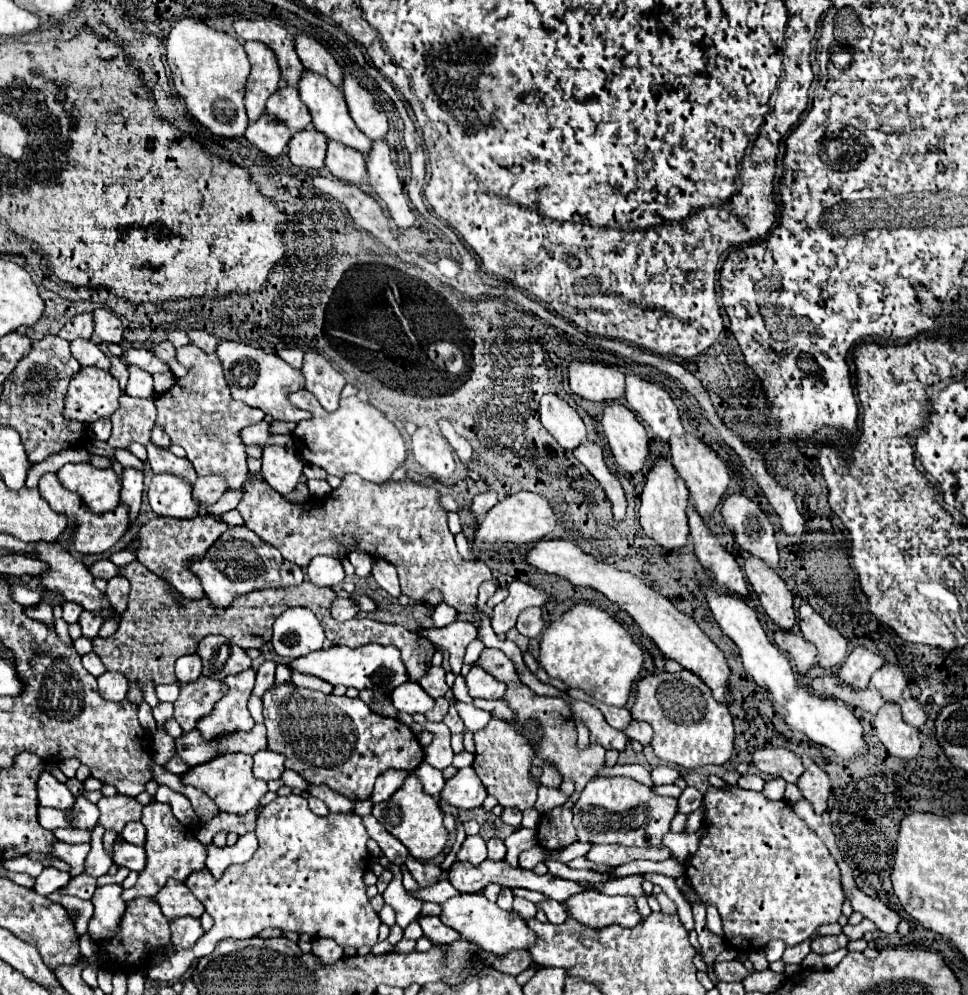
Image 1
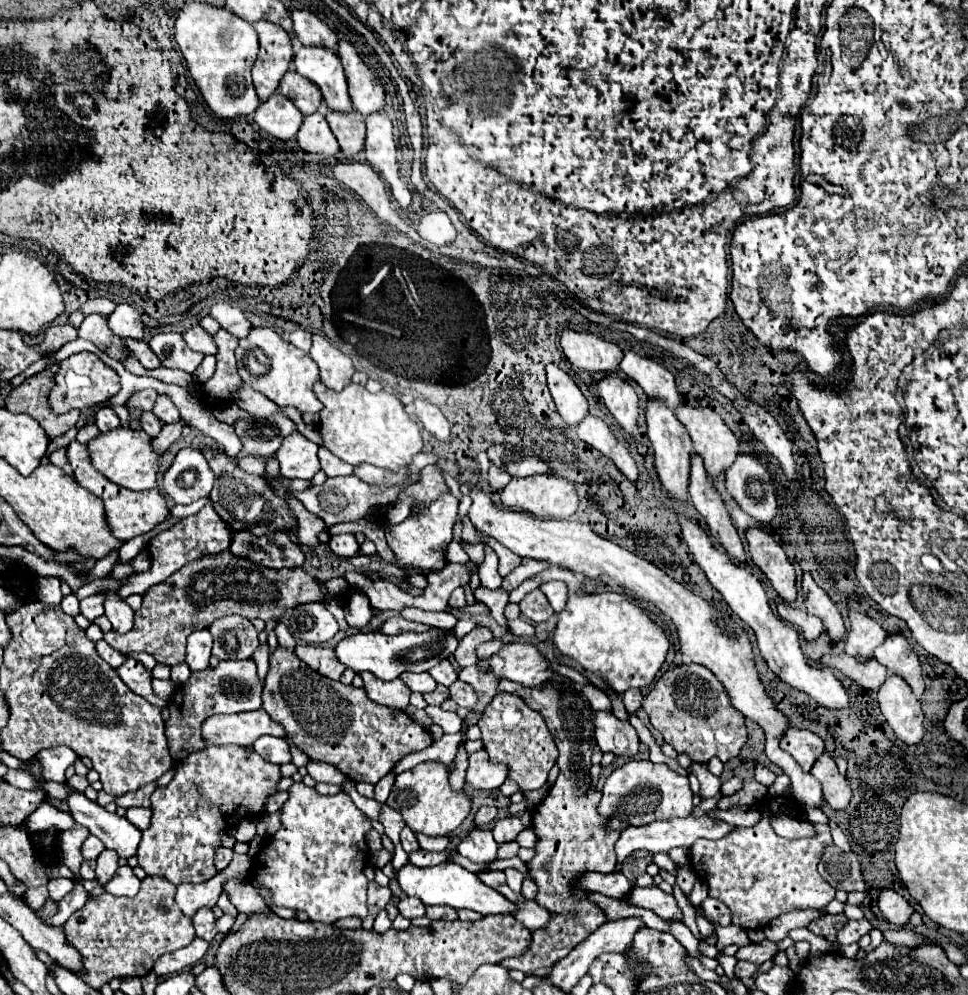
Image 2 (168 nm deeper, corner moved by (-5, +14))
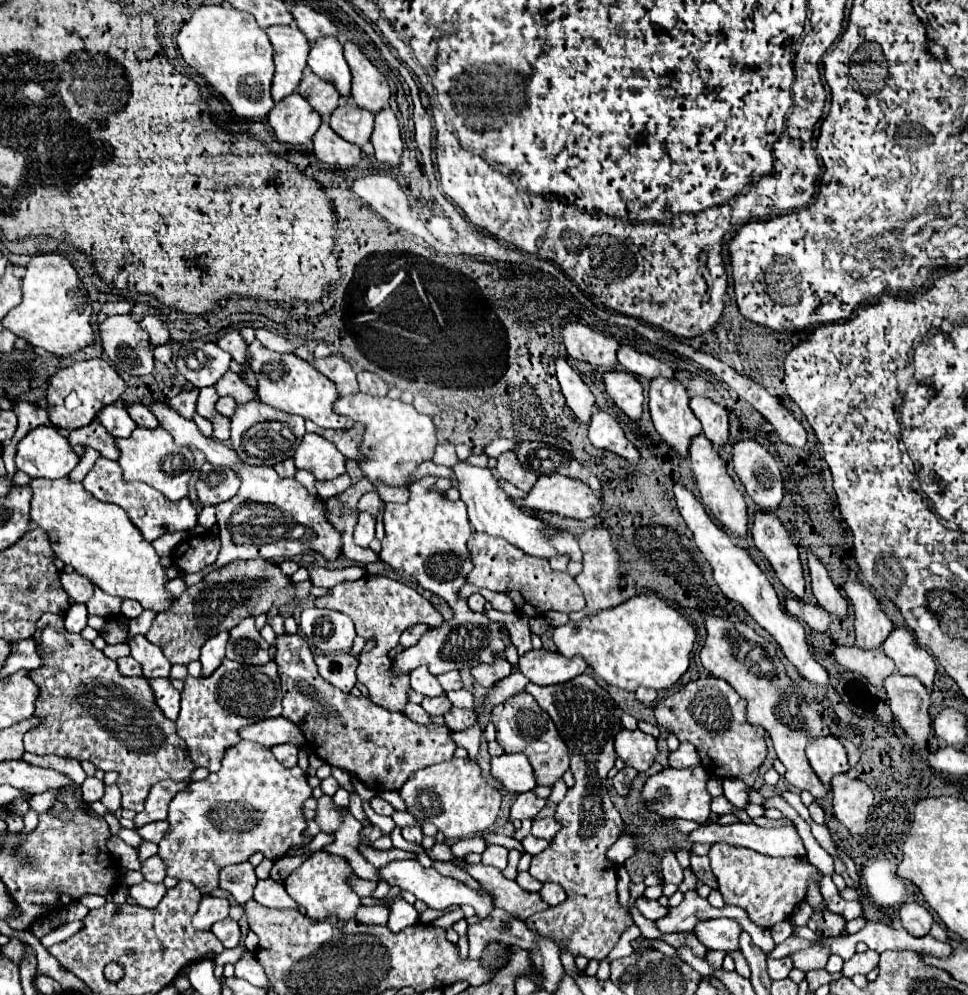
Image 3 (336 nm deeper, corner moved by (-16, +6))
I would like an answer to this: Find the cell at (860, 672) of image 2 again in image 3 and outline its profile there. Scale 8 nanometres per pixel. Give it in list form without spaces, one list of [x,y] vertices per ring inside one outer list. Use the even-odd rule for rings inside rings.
[[[838,646],[834,658],[850,672],[864,676],[872,686],[882,686],[894,672],[894,662],[882,650],[860,650],[856,646]]]

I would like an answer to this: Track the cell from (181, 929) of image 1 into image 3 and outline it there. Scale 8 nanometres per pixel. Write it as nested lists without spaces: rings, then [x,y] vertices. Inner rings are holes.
[[[232,918],[216,922],[212,926],[212,934],[222,942],[224,948],[236,948],[240,942],[240,926]]]

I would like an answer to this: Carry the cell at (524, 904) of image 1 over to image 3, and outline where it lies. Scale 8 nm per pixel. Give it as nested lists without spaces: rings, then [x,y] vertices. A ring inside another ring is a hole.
[[[544,884],[544,886],[542,886],[542,890],[540,890],[540,896],[542,896],[542,900],[544,900],[544,902],[548,902],[550,906],[560,904],[560,902],[566,898],[564,888],[562,888],[562,886],[558,886],[558,884]]]

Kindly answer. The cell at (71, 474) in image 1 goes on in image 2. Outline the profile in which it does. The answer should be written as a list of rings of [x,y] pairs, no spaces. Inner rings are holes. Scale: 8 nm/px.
[[[119,426],[117,430],[99,434],[87,446],[91,454],[91,464],[97,466],[97,470],[105,474],[111,482],[129,490],[149,490],[157,488],[157,472],[161,468],[159,456],[155,454],[151,442],[153,438],[149,438],[149,434],[145,434],[143,430],[135,430],[131,426],[127,428]]]

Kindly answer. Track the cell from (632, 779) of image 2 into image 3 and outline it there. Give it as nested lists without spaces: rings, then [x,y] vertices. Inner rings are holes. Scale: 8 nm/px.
[[[702,766],[676,770],[664,768],[662,772],[650,776],[640,792],[640,804],[646,812],[658,814],[660,818],[686,818],[704,824],[710,816],[710,794],[706,792],[708,772]]]

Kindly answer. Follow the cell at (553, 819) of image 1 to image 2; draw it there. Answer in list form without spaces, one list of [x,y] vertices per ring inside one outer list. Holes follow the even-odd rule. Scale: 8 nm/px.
[[[501,680],[499,688],[503,692],[513,692],[525,698],[533,710],[541,712],[545,718],[557,750],[557,766],[559,766],[559,778],[551,786],[551,794],[533,810],[533,832],[537,836],[535,844],[535,856],[527,862],[527,870],[531,880],[539,886],[537,902],[543,904],[551,914],[557,914],[549,926],[543,926],[541,930],[531,932],[531,944],[529,950],[521,958],[507,958],[501,962],[507,970],[521,970],[525,974],[537,974],[545,976],[549,968],[565,958],[579,942],[583,942],[589,934],[593,934],[601,924],[605,924],[607,916],[605,912],[587,898],[575,898],[577,890],[577,878],[581,878],[587,872],[601,872],[609,874],[615,868],[615,850],[613,844],[621,836],[621,830],[609,830],[609,820],[601,814],[597,814],[597,806],[601,802],[601,792],[597,792],[591,786],[591,754],[589,750],[589,738],[593,738],[593,708],[583,696],[581,686],[571,686],[565,682],[551,680],[549,686],[541,688],[525,688],[517,682]]]

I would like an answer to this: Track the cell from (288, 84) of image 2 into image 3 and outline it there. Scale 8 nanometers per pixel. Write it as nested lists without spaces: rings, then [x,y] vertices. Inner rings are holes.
[[[306,74],[302,78],[298,86],[298,94],[302,94],[324,120],[328,120],[328,116],[338,108],[340,102],[340,94],[336,92],[336,88],[330,82],[316,78],[314,74]]]

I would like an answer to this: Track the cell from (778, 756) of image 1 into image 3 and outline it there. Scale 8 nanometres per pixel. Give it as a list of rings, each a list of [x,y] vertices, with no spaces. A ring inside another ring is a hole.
[[[824,736],[824,738],[814,738],[806,746],[806,758],[816,772],[816,776],[828,786],[832,776],[848,772],[848,760],[846,760],[846,750],[840,744],[838,738],[834,736]]]

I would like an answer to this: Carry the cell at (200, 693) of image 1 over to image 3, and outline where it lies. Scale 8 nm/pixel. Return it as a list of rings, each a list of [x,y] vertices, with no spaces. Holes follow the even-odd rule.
[[[224,658],[222,666],[208,678],[188,676],[184,680],[180,716],[176,720],[178,736],[186,742],[188,760],[196,768],[218,772],[224,750],[240,742],[238,730],[258,720],[280,716],[280,700],[282,690],[274,660],[264,666],[248,666]]]

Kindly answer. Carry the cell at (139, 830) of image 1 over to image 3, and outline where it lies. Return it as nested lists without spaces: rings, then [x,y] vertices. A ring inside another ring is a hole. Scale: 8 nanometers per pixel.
[[[160,820],[160,822],[150,822],[150,824],[144,824],[142,828],[136,830],[144,840],[150,840],[150,842],[160,842],[164,838],[164,834],[168,832],[168,822],[166,820]]]

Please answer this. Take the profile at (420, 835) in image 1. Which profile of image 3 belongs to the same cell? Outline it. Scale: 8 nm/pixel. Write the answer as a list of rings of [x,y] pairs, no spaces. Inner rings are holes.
[[[452,758],[418,770],[400,790],[406,802],[406,812],[434,824],[448,840],[462,840],[488,830],[500,810],[500,792],[486,784],[480,776],[480,766],[470,760]]]

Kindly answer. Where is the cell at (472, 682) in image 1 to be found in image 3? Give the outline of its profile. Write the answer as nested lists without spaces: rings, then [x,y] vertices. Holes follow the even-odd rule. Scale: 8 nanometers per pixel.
[[[542,648],[522,654],[518,658],[516,670],[538,686],[550,686],[584,674],[586,666],[588,664],[582,658],[564,658],[558,652],[548,652]]]

